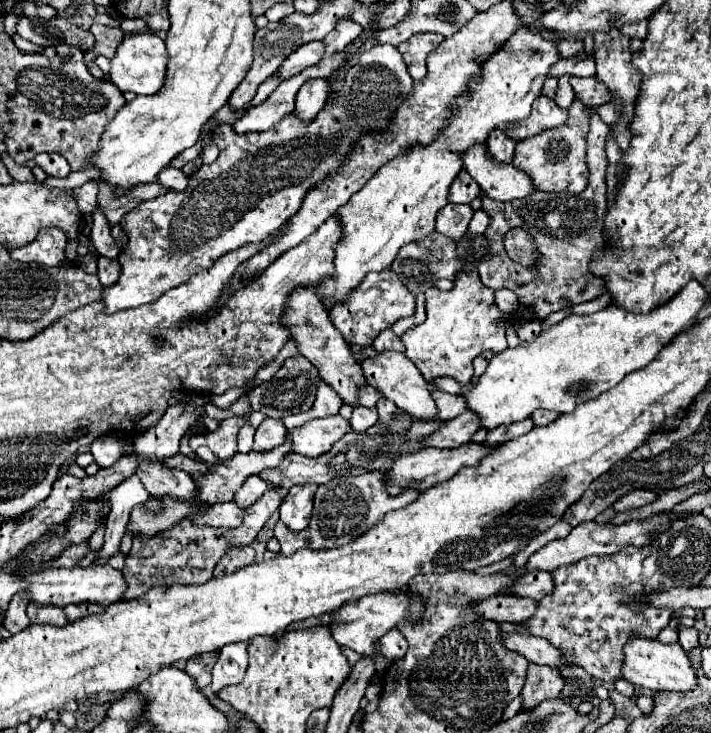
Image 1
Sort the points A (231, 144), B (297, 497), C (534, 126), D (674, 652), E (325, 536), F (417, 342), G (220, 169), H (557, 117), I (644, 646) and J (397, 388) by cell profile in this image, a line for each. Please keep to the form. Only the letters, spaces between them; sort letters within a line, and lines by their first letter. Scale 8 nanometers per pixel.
A G
B
C H
D I
E
F
J

